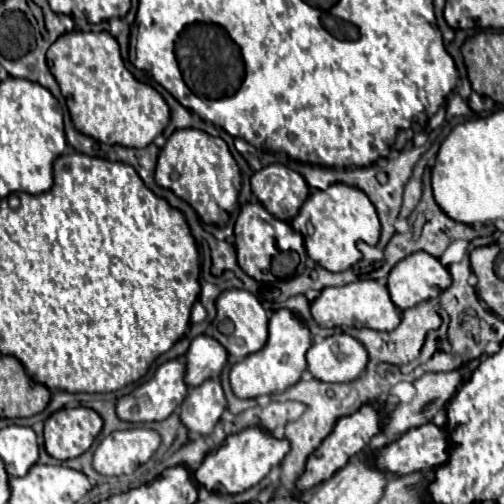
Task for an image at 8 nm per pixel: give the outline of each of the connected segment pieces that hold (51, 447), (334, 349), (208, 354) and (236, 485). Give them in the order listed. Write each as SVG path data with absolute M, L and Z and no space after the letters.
M92 408L58 410L44 422L44 446L56 460L84 454L102 430L102 418Z
M334 334L312 344L306 354L314 378L336 384L356 380L368 366L368 350L350 334Z
M198 336L192 340L186 354L186 384L200 386L206 380L220 378L228 362L228 350L212 336Z
M252 426L246 428L238 434L232 434L226 438L226 442L210 452L204 462L200 464L200 468L192 474L194 482L200 484L206 490L216 490L218 494L240 494L252 486L256 486L268 472L270 468L278 466L282 462L282 458L288 452L288 442L286 440L276 440L272 438L268 432Z

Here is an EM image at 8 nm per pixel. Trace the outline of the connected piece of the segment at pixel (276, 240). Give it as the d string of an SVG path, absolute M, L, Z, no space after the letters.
M248 202L248 204L242 206L240 216L236 220L236 226L234 226L234 236L236 236L234 244L236 244L236 254L238 254L240 268L258 282L274 282L274 276L270 274L270 260L272 260L272 256L279 252L297 252L300 258L300 264L296 269L297 274L301 274L306 269L305 262L308 255L303 236L287 222L273 218L258 202Z

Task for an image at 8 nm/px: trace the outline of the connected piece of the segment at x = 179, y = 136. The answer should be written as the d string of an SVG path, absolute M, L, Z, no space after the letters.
M184 128L176 130L168 138L158 156L156 184L186 200L206 224L224 226L232 214L238 212L238 192L241 188L238 164L234 162L228 144L222 138L214 138L202 130Z

